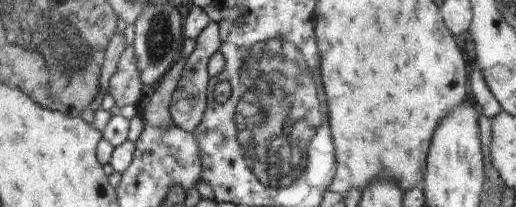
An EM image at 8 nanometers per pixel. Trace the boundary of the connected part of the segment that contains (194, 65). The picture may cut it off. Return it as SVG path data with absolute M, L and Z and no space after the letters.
M210 19L208 26L204 28L200 36L195 40L196 46L192 54L184 62L182 68L182 76L178 78L178 84L172 94L172 102L170 105L170 114L173 123L180 127L181 130L194 133L198 128L200 121L203 120L203 114L207 108L207 94L210 89L211 77L208 74L208 61L214 54L218 53L222 48L223 41L219 35L219 26L217 22Z

